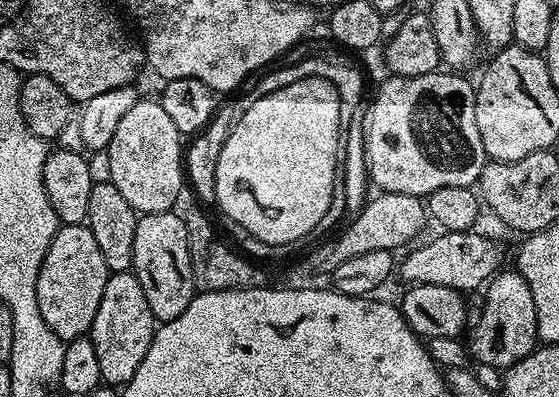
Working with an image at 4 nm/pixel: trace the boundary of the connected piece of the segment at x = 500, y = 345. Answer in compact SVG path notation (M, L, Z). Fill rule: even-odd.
M500 270L491 276L486 284L485 292L487 296L483 299L483 312L479 315L479 320L474 320L471 335L471 355L479 363L484 363L487 367L500 367L506 369L512 367L517 361L529 357L540 342L539 330L537 329L537 305L533 305L533 289L529 289L529 281L519 275L518 270Z

